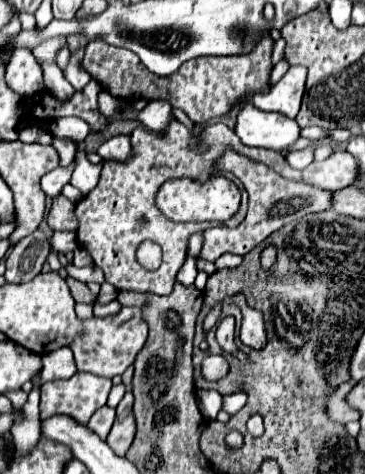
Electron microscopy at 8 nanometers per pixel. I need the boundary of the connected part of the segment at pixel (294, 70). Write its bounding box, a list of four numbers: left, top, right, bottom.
[252,67,306,119]

